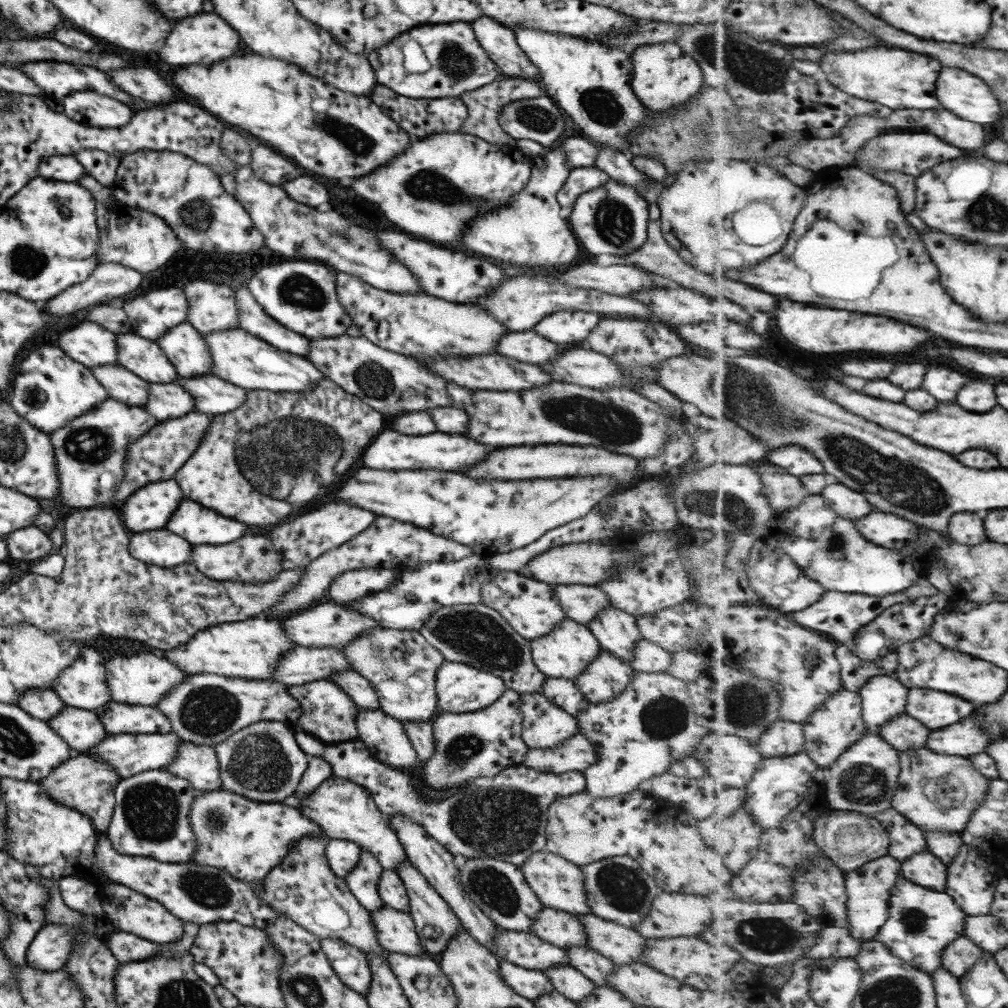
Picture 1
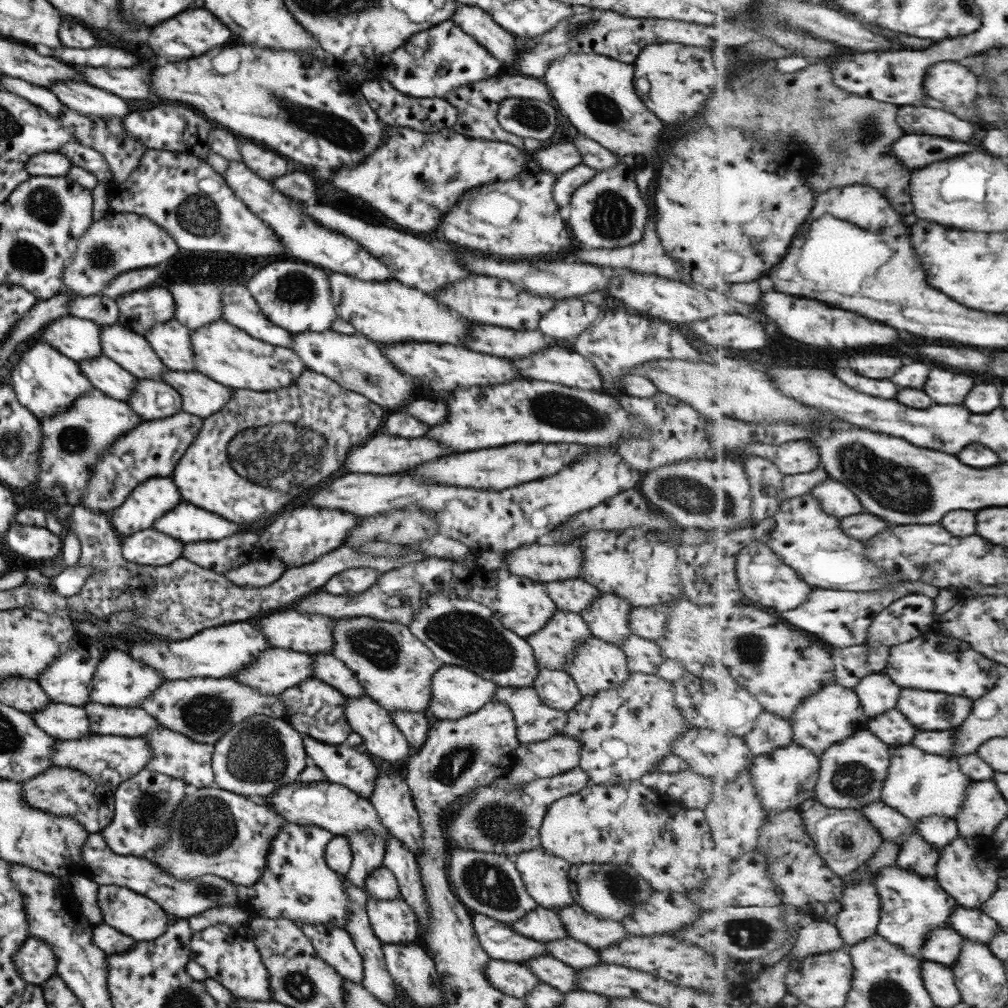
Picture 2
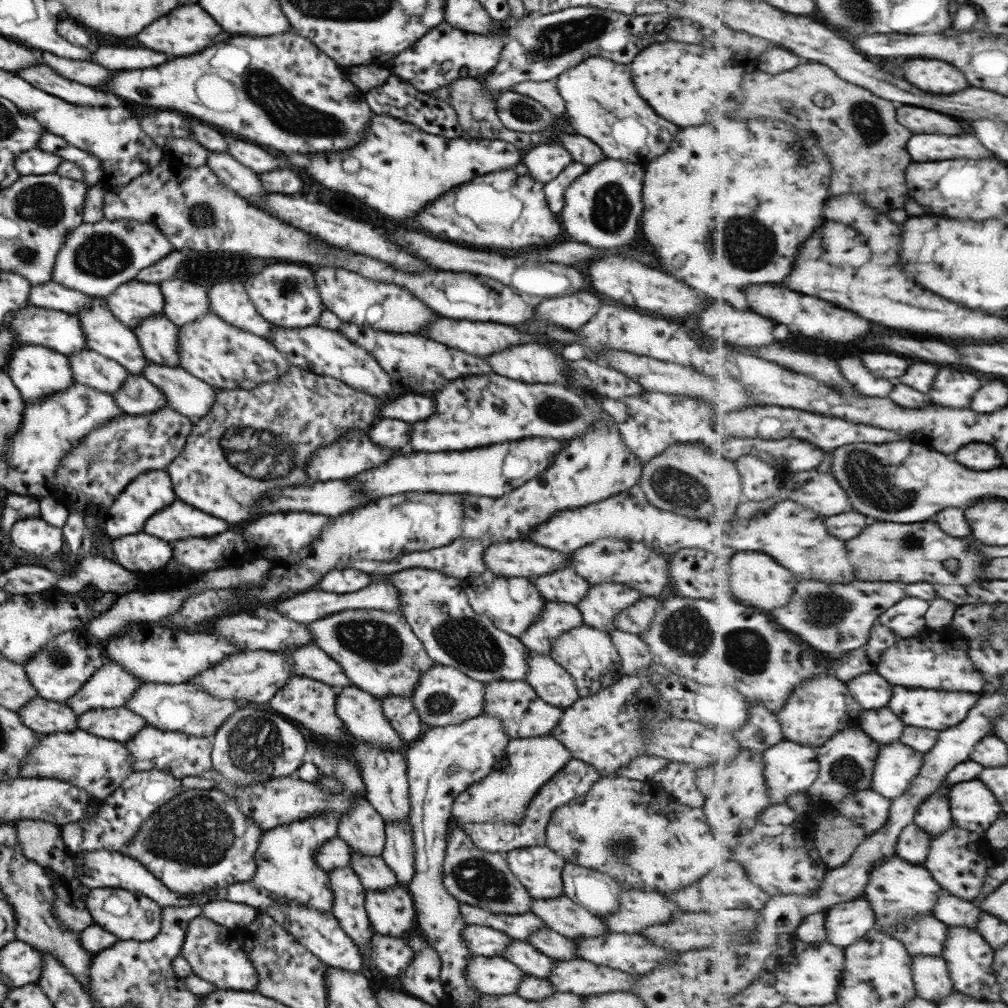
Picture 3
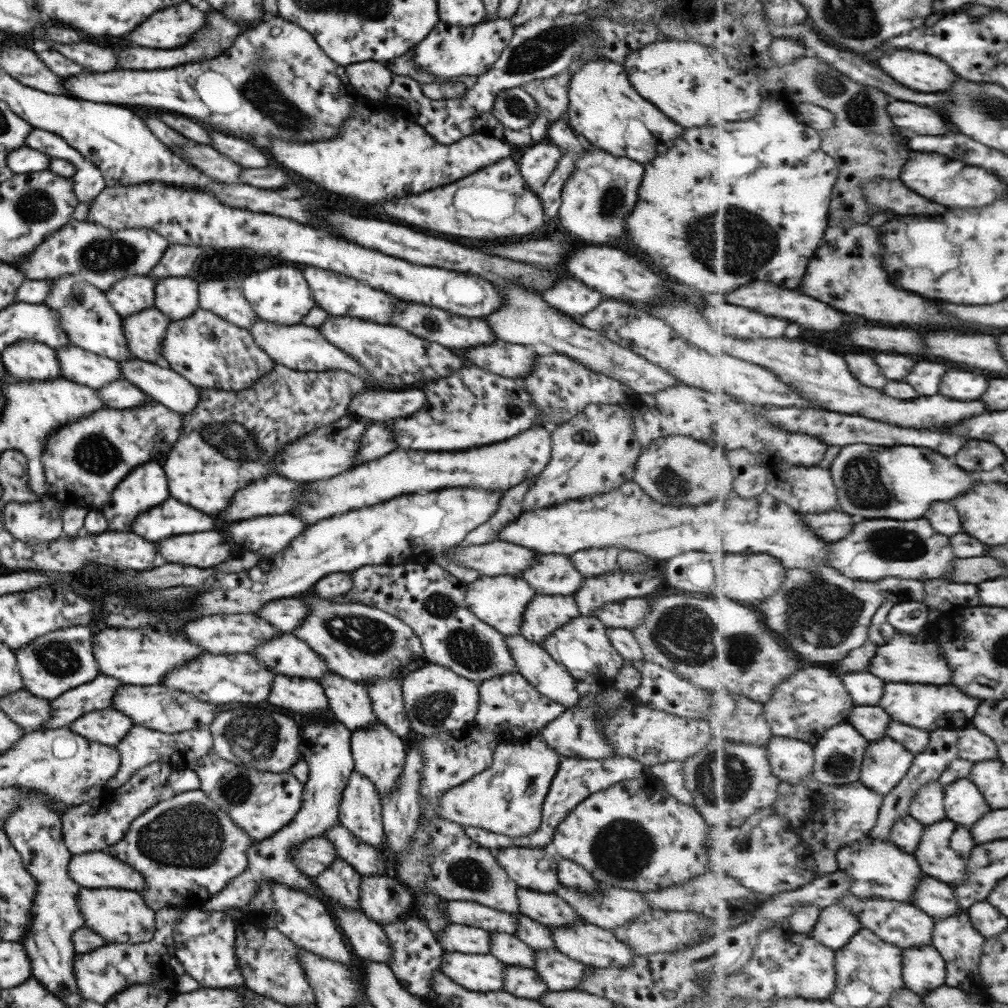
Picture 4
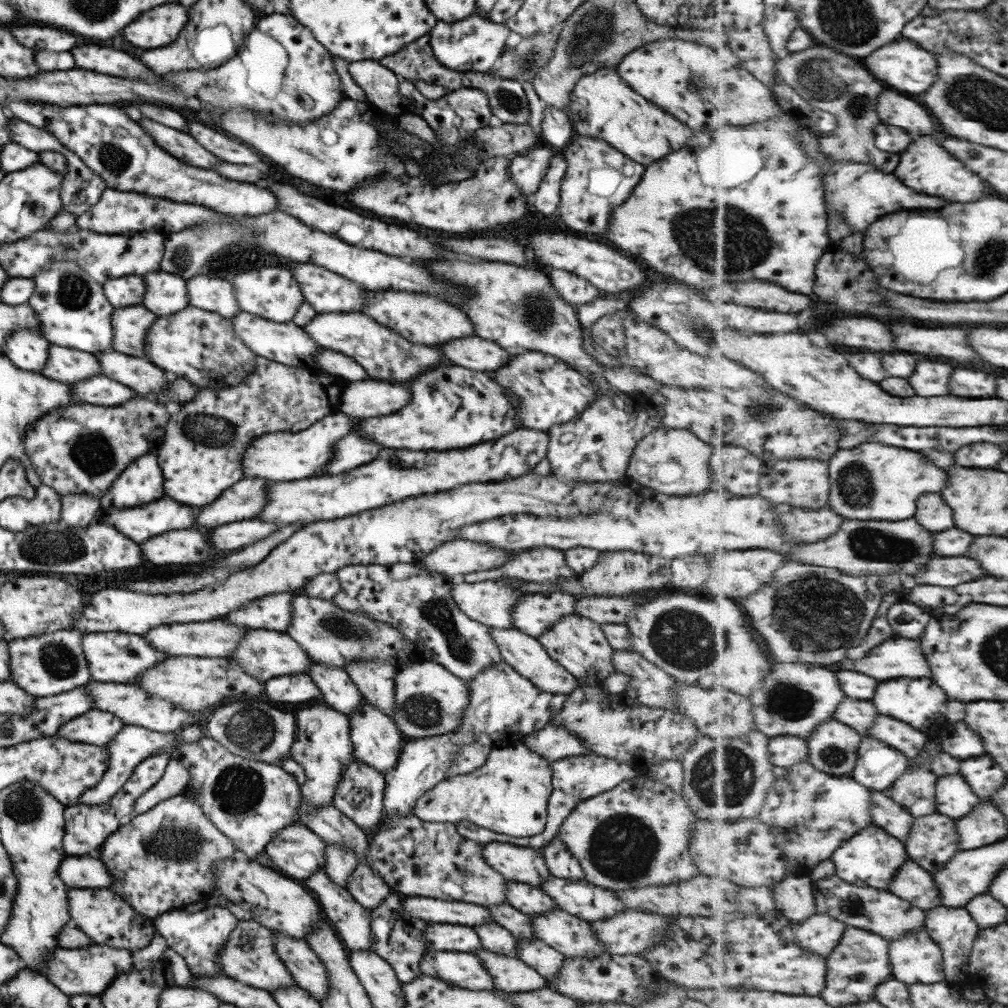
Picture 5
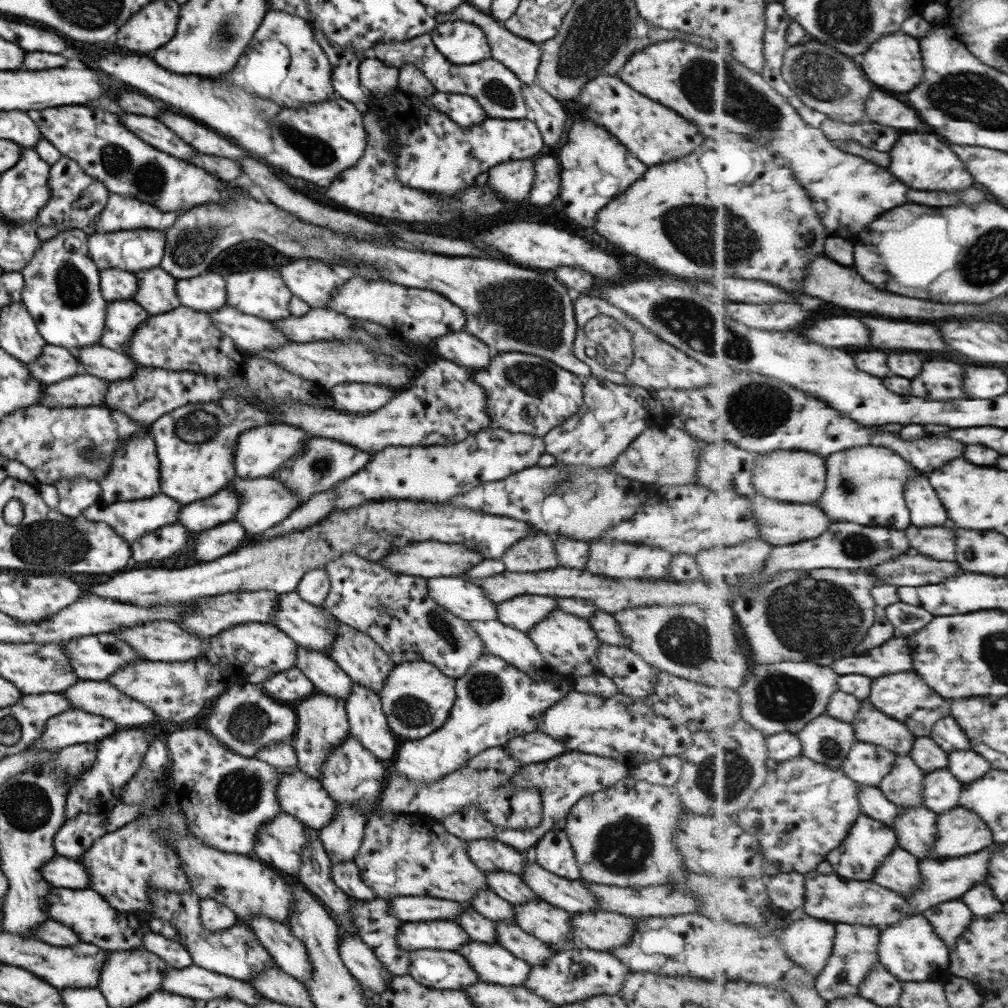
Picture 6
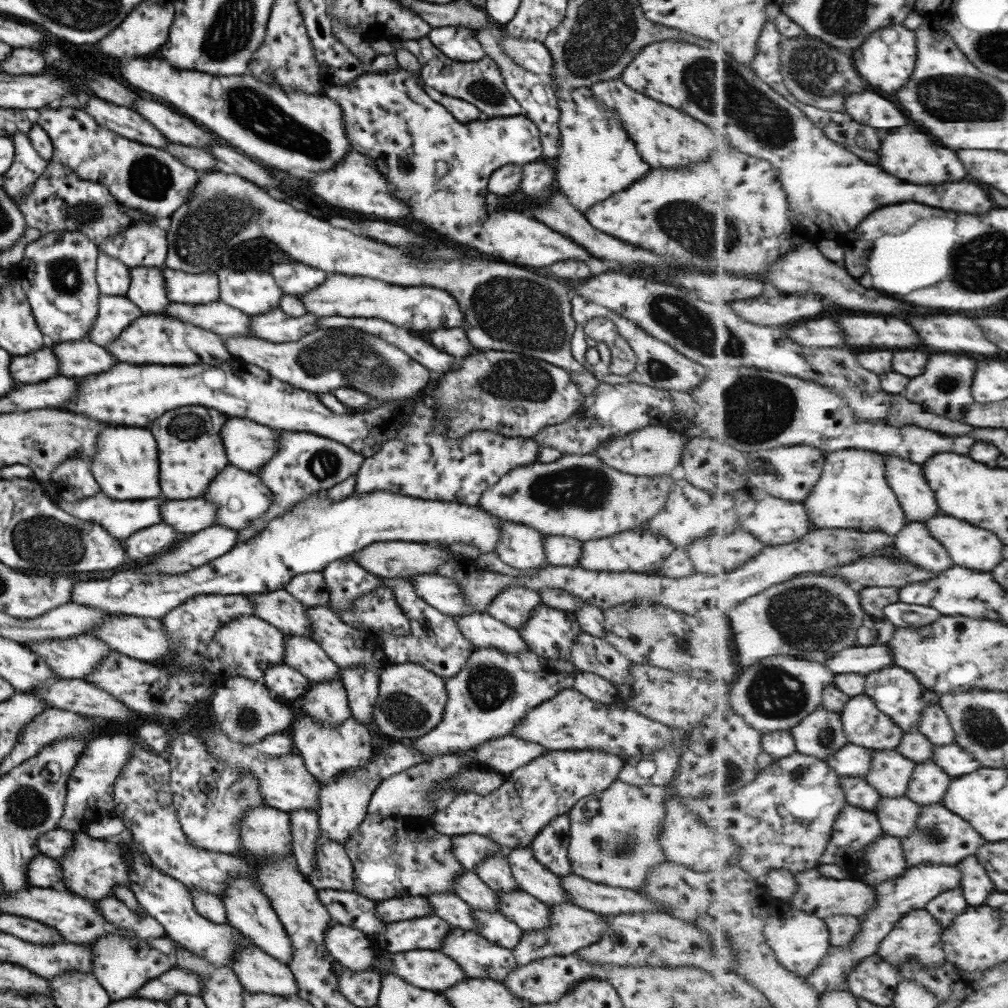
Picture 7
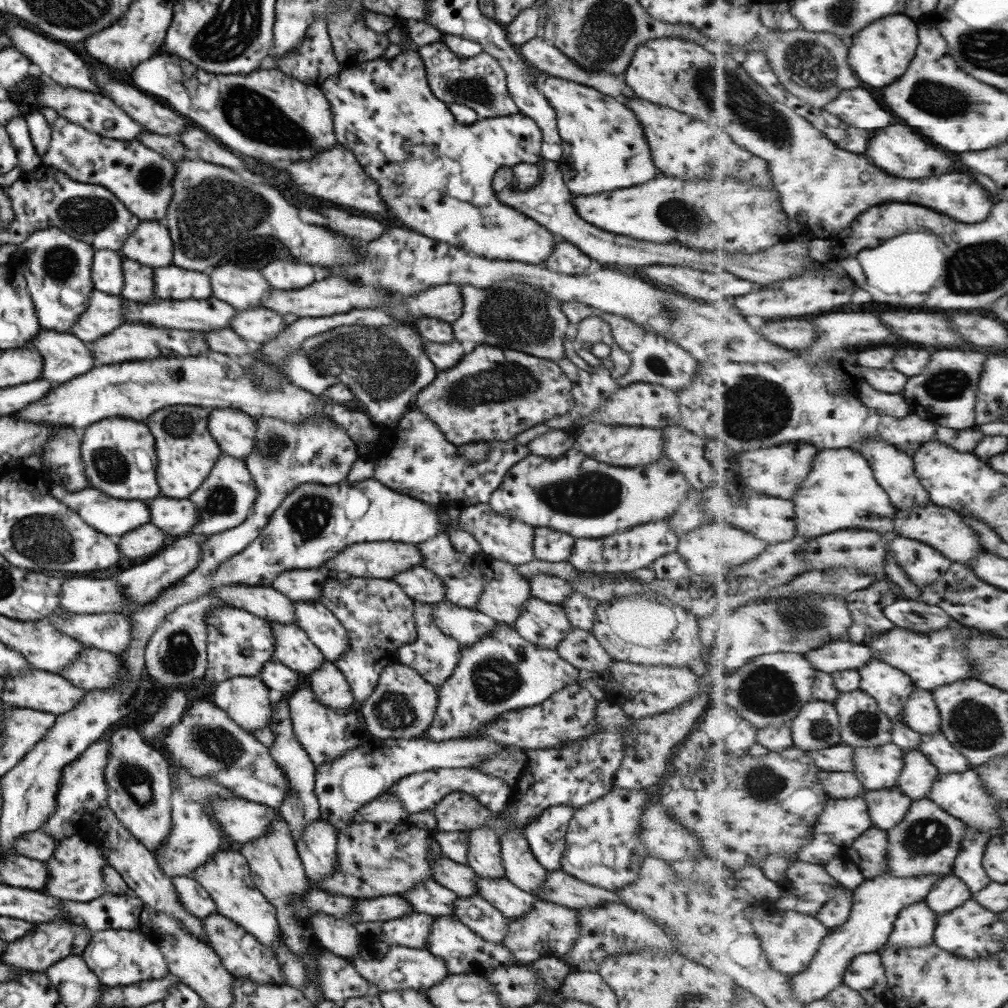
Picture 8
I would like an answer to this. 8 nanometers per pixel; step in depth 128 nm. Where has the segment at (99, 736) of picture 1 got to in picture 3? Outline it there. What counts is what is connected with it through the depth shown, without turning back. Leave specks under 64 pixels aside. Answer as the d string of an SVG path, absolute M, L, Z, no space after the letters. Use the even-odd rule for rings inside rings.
M37 695L25 702L18 714L23 725L39 735L77 730L77 714L64 704Z

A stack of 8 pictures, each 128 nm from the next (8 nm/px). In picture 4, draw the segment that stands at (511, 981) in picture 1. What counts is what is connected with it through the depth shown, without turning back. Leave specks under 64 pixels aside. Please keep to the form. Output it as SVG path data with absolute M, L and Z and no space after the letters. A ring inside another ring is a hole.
M444 951L440 970L455 984L470 992L503 991L505 964L491 954L463 954Z

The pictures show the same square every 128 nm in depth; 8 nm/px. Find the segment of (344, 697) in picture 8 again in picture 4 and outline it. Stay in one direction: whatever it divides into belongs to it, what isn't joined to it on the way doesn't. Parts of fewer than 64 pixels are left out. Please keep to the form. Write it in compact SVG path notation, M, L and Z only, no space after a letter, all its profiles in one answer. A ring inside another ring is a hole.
M309 720L300 729L299 757L306 762L307 781L303 783L301 806L289 824L283 825L269 838L253 843L247 850L247 866L240 875L233 877L219 892L211 895L200 907L204 911L223 911L228 908L247 905L256 891L260 880L305 891L309 896L321 898L313 877L305 876L291 862L291 850L299 846L303 840L313 837L323 837L324 832L338 823L338 806L341 793L347 785L347 780L353 771L353 761L350 754L350 732L339 722L323 722Z

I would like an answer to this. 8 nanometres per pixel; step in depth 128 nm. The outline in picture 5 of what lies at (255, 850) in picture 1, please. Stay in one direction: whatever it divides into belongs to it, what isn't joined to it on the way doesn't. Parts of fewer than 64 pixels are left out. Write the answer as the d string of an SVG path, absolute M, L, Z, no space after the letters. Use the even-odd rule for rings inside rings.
M181 794L166 798L149 810L132 817L128 823L122 824L106 839L94 856L102 860L108 874L114 880L108 888L111 892L117 892L122 896L135 912L151 918L186 904L203 903L214 885L212 879L214 864L238 857L231 841L214 827L214 824L202 813L199 805L190 797Z

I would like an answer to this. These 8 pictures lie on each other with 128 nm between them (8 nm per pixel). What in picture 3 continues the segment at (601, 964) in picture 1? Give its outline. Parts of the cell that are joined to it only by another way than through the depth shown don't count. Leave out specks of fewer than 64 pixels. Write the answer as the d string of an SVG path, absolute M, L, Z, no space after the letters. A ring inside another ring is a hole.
M547 927L538 928L526 941L539 952L555 960L571 960L576 956L576 946L572 939L561 936Z

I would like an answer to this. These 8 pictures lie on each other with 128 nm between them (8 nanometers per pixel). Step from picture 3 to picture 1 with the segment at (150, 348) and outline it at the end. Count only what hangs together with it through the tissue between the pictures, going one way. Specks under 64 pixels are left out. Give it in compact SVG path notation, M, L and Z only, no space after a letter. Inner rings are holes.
M185 320L155 340L178 377L194 378L212 374L212 360L202 335Z

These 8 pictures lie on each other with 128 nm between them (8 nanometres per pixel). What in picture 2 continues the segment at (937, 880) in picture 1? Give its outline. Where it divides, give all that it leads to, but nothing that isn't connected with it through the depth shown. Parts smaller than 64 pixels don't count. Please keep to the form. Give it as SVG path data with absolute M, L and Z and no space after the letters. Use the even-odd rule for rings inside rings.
M917 832L913 833L900 848L896 865L921 876L936 878L936 866L939 860L941 860L940 852Z

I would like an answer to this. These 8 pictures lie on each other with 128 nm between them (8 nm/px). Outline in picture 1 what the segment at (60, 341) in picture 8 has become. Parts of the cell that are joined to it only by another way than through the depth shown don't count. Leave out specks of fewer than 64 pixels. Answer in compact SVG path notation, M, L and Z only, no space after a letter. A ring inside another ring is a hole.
M209 374L194 378L177 377L175 384L183 387L194 400L194 410L207 415L225 414L234 411L247 391Z

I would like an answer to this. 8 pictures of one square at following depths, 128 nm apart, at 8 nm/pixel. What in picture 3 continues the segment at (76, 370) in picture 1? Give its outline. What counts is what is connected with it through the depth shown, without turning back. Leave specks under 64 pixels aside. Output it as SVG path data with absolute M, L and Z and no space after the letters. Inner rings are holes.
M18 345L11 349L5 370L23 401L32 401L45 395L64 391L74 382L67 357L54 350L37 345Z

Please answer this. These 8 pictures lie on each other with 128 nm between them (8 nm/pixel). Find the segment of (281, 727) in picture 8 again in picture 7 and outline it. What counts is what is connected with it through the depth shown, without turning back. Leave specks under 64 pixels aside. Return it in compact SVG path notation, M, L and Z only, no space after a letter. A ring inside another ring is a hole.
M299 809L289 811L289 824L291 833L291 854L294 857L297 868L305 877L315 866L315 846L318 829L318 816L313 809Z

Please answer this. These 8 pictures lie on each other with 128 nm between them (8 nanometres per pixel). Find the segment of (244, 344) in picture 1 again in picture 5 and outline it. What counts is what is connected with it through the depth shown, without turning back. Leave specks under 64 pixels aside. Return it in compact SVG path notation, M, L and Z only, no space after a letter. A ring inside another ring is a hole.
M188 306L169 317L157 317L146 332L144 355L153 365L200 389L236 386L254 369L256 354L235 336L229 319Z

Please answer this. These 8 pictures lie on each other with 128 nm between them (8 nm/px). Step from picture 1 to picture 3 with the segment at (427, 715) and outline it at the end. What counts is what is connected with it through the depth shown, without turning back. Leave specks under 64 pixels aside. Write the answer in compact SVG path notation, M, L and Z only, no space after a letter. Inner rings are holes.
M345 609L306 623L306 628L312 636L312 643L337 662L353 687L379 700L388 696L409 698L418 678L434 665L422 642L399 612Z

